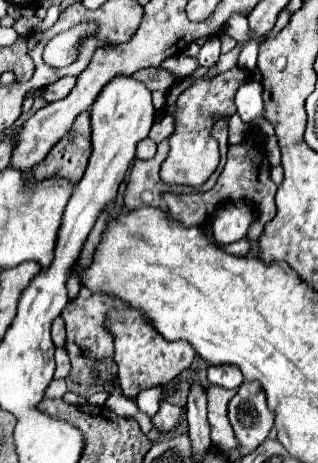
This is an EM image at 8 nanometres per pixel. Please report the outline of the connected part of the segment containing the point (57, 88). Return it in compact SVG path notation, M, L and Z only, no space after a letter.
M75 76L59 78L55 84L51 84L51 86L47 86L47 88L43 90L43 98L45 98L47 102L63 100L63 98L71 92L71 88L75 88L75 84L77 84L77 78L75 78Z

